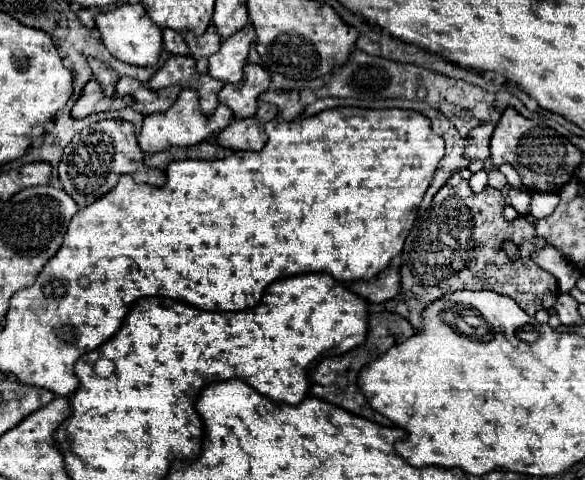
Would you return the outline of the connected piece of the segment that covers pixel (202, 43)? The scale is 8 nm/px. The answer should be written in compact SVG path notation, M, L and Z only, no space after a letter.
M211 24L205 34L201 36L195 36L193 32L185 32L183 34L187 44L189 44L189 50L191 50L191 56L197 60L197 72L207 72L209 70L209 56L215 54L221 46L221 36L217 34L215 26Z

